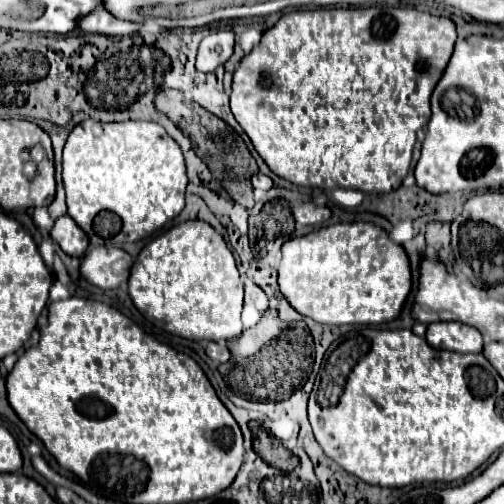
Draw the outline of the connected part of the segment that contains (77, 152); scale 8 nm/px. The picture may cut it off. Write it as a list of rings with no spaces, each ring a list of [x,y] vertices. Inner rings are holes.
[[[93,121],[77,125],[63,149],[63,185],[67,193],[67,213],[89,235],[91,247],[119,247],[151,237],[173,221],[185,207],[185,161],[177,143],[167,131],[151,121],[101,123],[101,135],[95,135]]]

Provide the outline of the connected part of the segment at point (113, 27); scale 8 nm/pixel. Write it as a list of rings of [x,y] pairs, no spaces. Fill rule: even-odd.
[[[95,9],[87,13],[77,27],[85,33],[101,33],[101,35],[131,35],[139,29],[135,23],[113,19],[113,15],[109,15],[105,9]]]

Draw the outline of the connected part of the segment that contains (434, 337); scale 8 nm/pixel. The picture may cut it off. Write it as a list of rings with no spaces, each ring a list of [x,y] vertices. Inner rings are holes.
[[[439,321],[439,323],[427,325],[425,339],[435,349],[445,349],[445,351],[455,351],[455,353],[481,353],[483,351],[481,333],[457,321]]]

